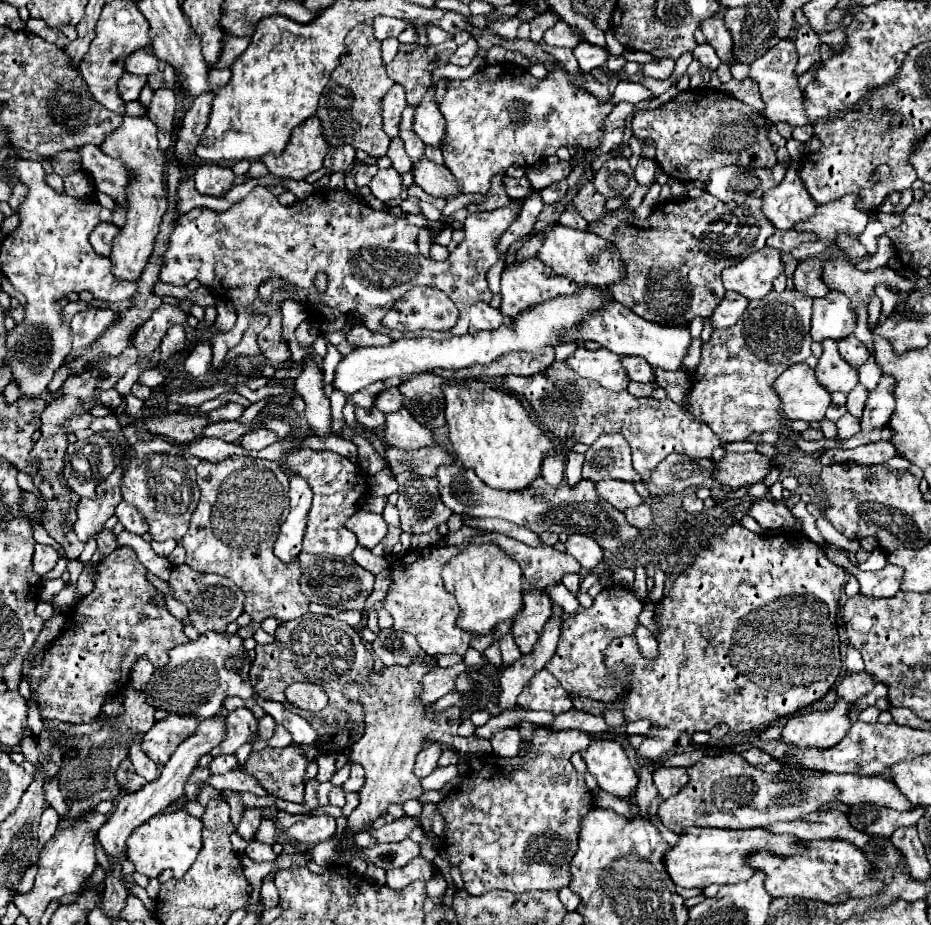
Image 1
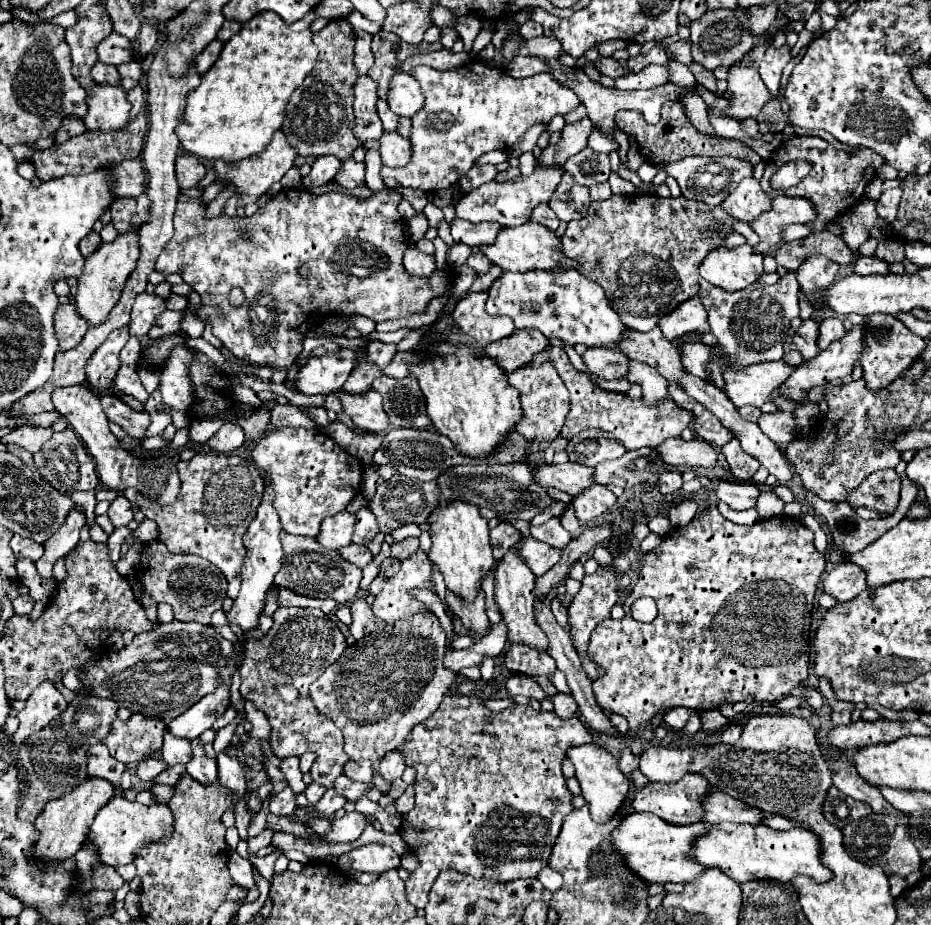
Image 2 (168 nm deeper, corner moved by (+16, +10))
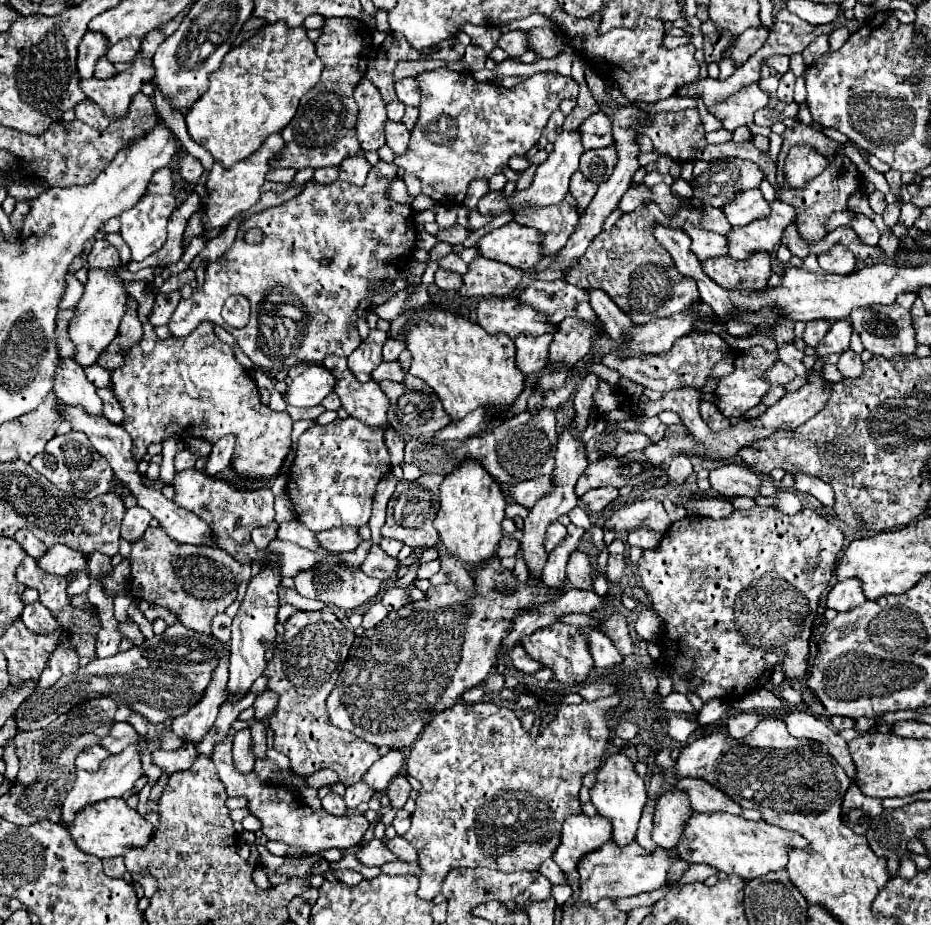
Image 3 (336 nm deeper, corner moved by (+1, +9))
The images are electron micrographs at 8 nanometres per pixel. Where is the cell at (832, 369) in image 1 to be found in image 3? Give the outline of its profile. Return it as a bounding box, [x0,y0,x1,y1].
[803,319,831,347]

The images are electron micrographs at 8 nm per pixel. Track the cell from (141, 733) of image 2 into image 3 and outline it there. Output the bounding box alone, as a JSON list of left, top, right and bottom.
[101,723,143,753]

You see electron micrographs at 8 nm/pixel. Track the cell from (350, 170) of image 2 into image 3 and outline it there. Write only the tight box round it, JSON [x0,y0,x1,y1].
[339,153,369,185]

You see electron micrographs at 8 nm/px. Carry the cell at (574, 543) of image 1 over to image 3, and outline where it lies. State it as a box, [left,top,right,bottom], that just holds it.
[545,521,567,551]

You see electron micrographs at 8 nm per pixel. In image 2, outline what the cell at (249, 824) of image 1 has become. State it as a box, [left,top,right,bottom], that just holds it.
[216,750,246,800]

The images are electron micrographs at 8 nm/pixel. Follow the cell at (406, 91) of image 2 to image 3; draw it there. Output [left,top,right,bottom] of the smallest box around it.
[395,79,421,107]

